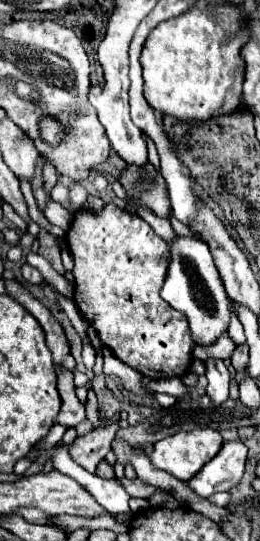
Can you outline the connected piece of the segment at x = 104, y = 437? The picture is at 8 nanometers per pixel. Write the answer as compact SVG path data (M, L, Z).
M111 423L109 427L99 427L90 431L85 437L79 437L71 443L69 455L75 463L79 463L89 473L95 473L97 465L112 450L111 442L114 439L119 425Z

